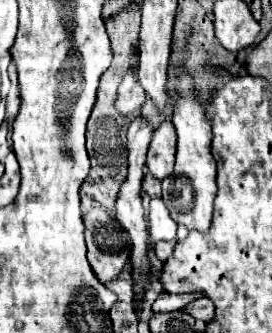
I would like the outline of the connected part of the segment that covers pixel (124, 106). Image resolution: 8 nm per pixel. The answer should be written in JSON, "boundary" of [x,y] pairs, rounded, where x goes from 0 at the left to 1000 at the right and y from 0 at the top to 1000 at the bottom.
{"boundary":[[[467,216],[467,228],[452,234],[430,270],[430,300],[423,300],[430,336],[445,336],[452,348],[489,342],[504,324],[518,324],[526,300],[533,300],[533,270],[511,258],[489,216]]]}

